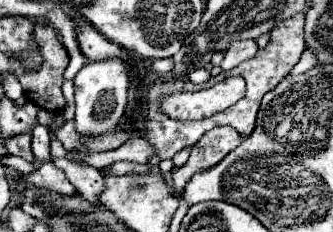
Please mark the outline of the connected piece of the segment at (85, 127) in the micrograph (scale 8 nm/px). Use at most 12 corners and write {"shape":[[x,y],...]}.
{"shape":[[85,65],[75,81],[75,127],[115,129],[127,109],[131,65]]}

